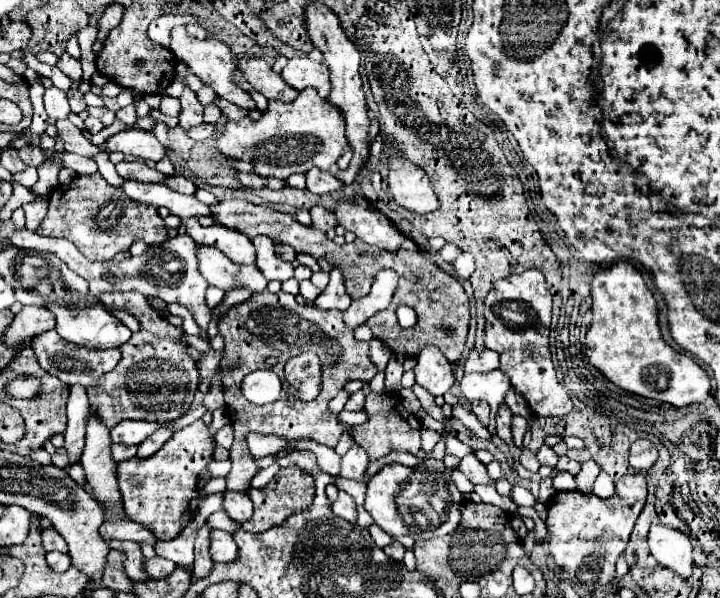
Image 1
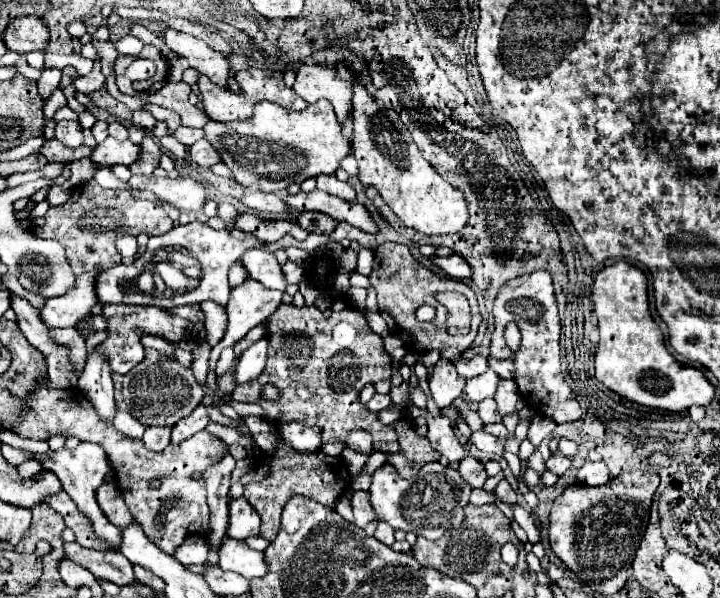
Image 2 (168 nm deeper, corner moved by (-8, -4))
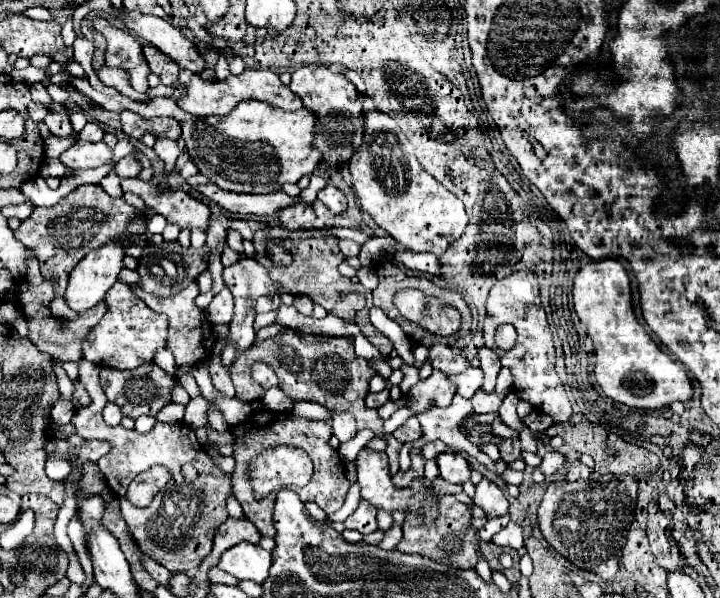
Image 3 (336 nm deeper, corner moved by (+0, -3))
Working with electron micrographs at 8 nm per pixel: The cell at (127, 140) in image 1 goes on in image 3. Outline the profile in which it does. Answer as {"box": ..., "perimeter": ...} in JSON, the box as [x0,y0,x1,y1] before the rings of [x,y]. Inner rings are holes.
{"box":[60,143,112,169],"perimeter":[[[76,143],[68,151],[64,151],[60,157],[62,165],[68,169],[94,169],[112,159],[112,149],[104,143]]]}

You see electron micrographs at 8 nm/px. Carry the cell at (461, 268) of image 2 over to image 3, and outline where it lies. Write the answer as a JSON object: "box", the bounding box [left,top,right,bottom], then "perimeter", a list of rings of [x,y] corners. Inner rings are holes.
{"box":[402,251,440,275],"perimeter":[[[402,251],[402,265],[410,271],[418,273],[430,273],[436,275],[440,271],[440,261],[430,255],[430,253],[412,253],[412,251]]]}

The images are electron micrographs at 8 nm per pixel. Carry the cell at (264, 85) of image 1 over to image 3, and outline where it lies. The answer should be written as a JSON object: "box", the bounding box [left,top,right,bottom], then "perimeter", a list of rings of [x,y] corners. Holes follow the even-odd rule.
{"box":[176,69,302,117],"perimeter":[[[244,69],[242,75],[230,75],[228,79],[220,81],[204,81],[202,77],[194,75],[192,71],[180,71],[178,75],[180,83],[186,87],[186,93],[176,97],[176,103],[180,109],[184,109],[186,113],[190,115],[196,115],[196,117],[208,117],[208,115],[224,115],[228,111],[232,111],[232,107],[236,107],[240,101],[246,101],[246,99],[256,99],[256,101],[264,101],[268,105],[274,105],[274,107],[282,107],[282,109],[302,109],[302,99],[298,95],[294,95],[290,91],[290,87],[286,87],[278,75],[270,69]]]}

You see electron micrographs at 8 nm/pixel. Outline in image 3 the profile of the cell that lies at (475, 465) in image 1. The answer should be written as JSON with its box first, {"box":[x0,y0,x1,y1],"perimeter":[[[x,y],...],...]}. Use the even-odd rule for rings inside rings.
{"box":[436,449,470,483],"perimeter":[[[446,449],[444,453],[440,453],[436,457],[436,463],[438,463],[438,469],[440,469],[440,477],[448,483],[466,483],[470,479],[468,461],[452,449]]]}

